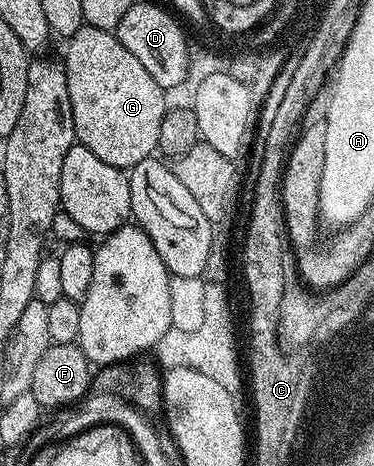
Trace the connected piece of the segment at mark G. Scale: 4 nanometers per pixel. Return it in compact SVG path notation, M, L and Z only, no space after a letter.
M82 25L75 35L65 42L65 61L63 68L67 79L67 91L71 95L71 115L76 140L87 146L103 163L111 163L111 167L126 171L135 168L143 159L154 156L158 152L159 123L163 123L163 115L167 112L165 105L166 90L161 88L151 75L147 75L147 67L123 47L116 32L97 29L94 25Z

